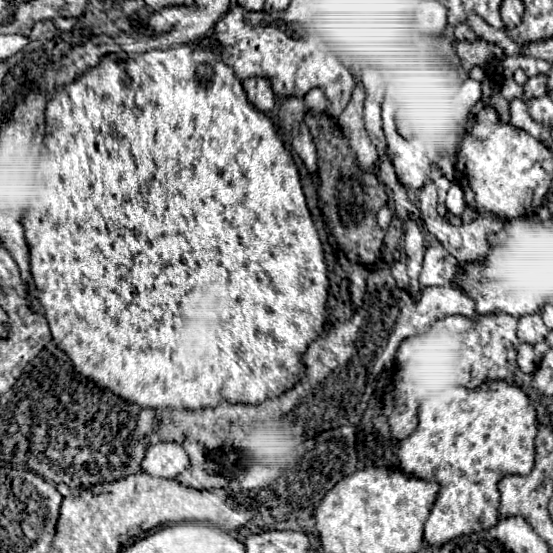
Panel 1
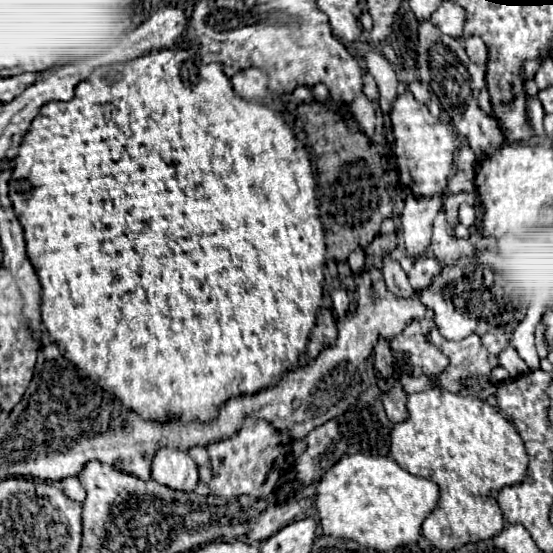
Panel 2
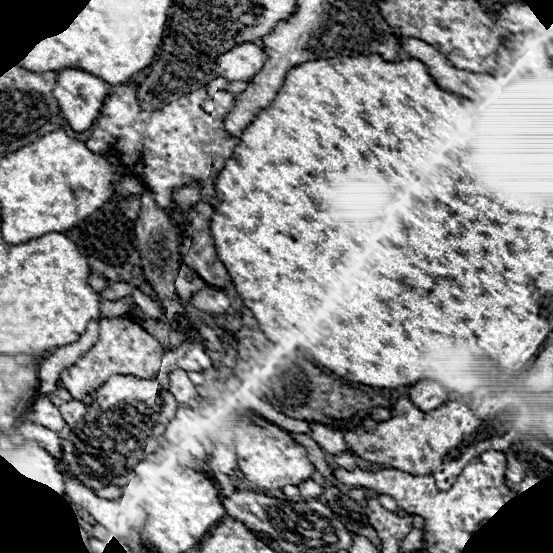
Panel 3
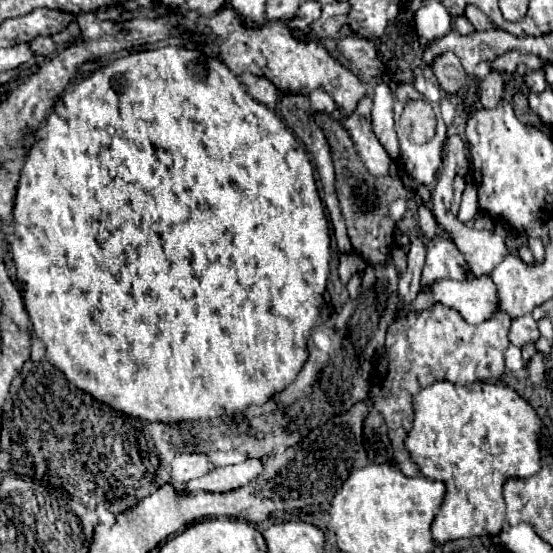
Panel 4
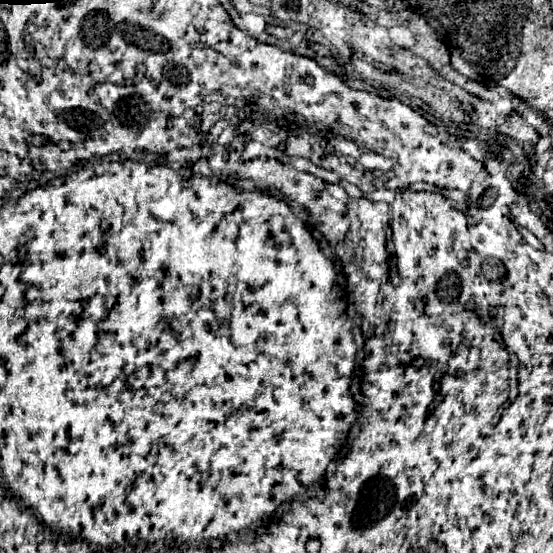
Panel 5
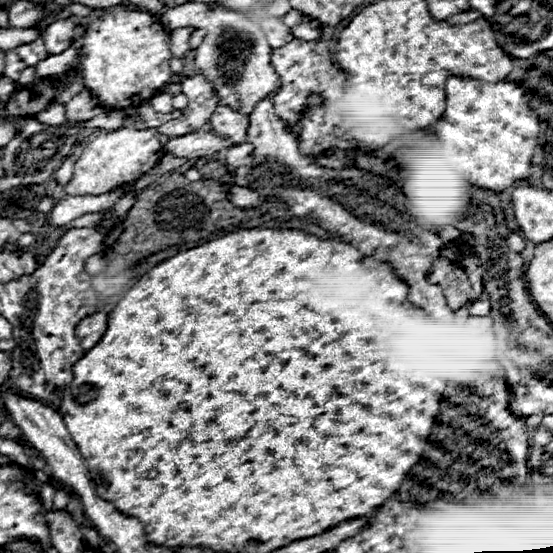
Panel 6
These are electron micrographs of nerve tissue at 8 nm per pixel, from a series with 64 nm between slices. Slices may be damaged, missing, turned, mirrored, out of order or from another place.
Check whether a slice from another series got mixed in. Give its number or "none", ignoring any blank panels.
5

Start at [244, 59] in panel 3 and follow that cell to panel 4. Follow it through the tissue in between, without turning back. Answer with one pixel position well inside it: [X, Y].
[186, 467]

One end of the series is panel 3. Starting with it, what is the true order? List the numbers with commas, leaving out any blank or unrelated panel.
3, 2, 6, 1, 4

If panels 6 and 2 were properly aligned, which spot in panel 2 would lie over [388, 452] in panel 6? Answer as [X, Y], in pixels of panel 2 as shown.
[95, 343]

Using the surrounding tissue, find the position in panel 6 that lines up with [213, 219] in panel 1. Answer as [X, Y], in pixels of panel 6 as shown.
[212, 339]

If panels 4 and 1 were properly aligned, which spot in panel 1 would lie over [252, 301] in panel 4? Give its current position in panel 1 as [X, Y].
[248, 301]

